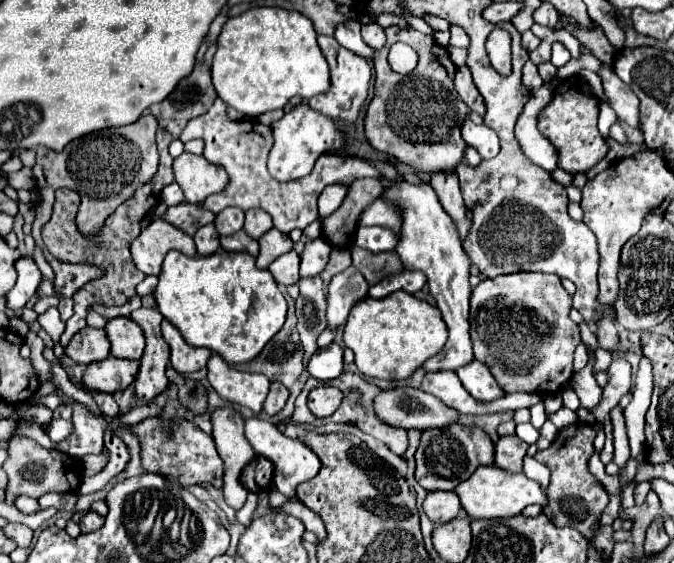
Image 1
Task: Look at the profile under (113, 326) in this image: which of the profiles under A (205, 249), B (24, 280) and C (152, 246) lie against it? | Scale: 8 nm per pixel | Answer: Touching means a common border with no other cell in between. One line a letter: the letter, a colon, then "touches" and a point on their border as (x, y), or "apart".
A: apart
B: apart
C: apart

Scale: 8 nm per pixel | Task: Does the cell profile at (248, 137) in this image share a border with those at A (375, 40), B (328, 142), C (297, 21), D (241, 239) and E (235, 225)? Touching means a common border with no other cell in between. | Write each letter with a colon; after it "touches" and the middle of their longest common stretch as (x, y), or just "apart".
A: apart
B: touches (293, 179)
C: touches (223, 100)
D: apart
E: touches (230, 206)

